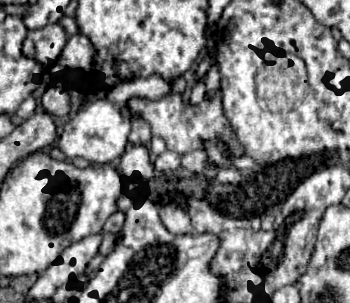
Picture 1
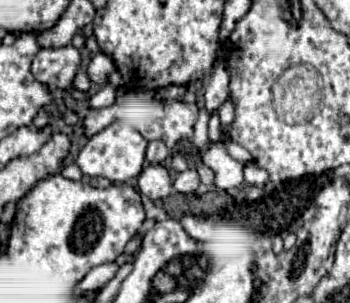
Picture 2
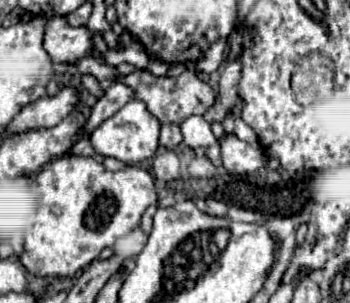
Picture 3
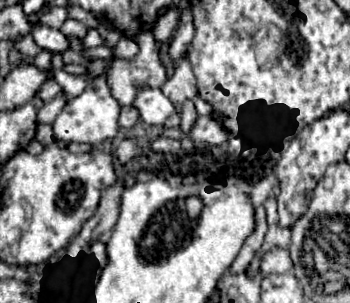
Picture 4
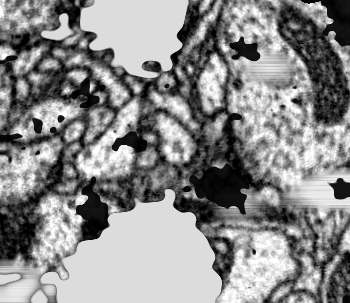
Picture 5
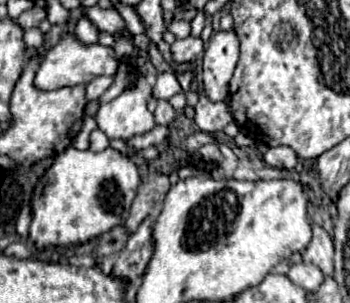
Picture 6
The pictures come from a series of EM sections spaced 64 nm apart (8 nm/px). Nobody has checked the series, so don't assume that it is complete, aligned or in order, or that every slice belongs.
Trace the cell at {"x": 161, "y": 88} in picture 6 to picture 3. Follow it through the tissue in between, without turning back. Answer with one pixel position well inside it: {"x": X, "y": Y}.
{"x": 197, "y": 133}

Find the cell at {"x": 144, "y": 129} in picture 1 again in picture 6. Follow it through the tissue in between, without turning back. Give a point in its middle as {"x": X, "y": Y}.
{"x": 165, "y": 114}

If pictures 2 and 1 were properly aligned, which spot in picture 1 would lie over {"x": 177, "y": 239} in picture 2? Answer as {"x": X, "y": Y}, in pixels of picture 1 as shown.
{"x": 156, "y": 223}

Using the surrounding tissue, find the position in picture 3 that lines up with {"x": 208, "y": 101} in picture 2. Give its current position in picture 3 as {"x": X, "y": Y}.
{"x": 224, "y": 84}

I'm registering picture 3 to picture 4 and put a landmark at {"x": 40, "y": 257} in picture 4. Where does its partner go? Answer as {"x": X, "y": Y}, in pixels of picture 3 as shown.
{"x": 68, "y": 270}

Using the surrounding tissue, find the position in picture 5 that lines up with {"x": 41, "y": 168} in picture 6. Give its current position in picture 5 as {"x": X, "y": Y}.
{"x": 30, "y": 212}

